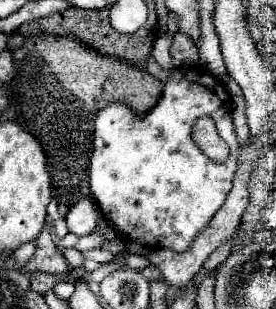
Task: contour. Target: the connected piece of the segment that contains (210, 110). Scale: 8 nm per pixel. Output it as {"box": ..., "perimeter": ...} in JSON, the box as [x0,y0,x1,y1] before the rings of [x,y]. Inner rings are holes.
{"box":[90,66,238,252],"perimeter":[[[184,66],[170,70],[170,78],[164,84],[162,98],[158,98],[158,106],[150,110],[150,114],[134,114],[130,106],[122,106],[122,102],[112,102],[110,106],[98,112],[94,124],[94,144],[90,156],[90,190],[94,200],[98,202],[104,220],[112,224],[112,228],[130,242],[140,242],[152,250],[170,248],[176,252],[186,252],[194,236],[200,234],[214,214],[226,202],[228,192],[232,190],[232,180],[238,168],[238,142],[232,124],[230,110],[230,94],[204,66]],[[202,116],[214,120],[220,138],[230,148],[230,158],[224,164],[212,162],[192,140],[194,122]]]}

